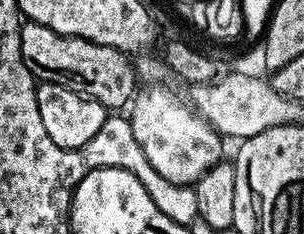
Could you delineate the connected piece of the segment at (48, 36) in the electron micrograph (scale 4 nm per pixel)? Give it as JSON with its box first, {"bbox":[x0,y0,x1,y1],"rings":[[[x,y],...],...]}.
{"bbox":[19,20,137,110],"rings":[[[33,20],[20,23],[19,29],[21,30],[21,58],[36,81],[60,84],[69,90],[80,92],[82,96],[101,102],[109,110],[119,110],[122,109],[119,108],[122,104],[127,106],[132,103],[137,92],[137,87],[135,88],[137,77],[128,53],[118,52],[113,46],[101,46],[97,42],[89,42],[85,38],[59,36],[57,30],[49,30],[49,26],[43,26]]]}

